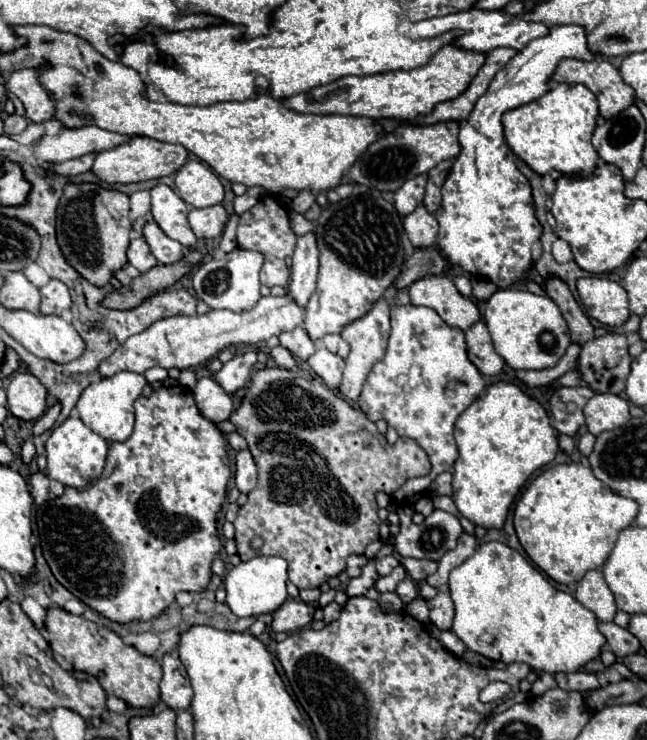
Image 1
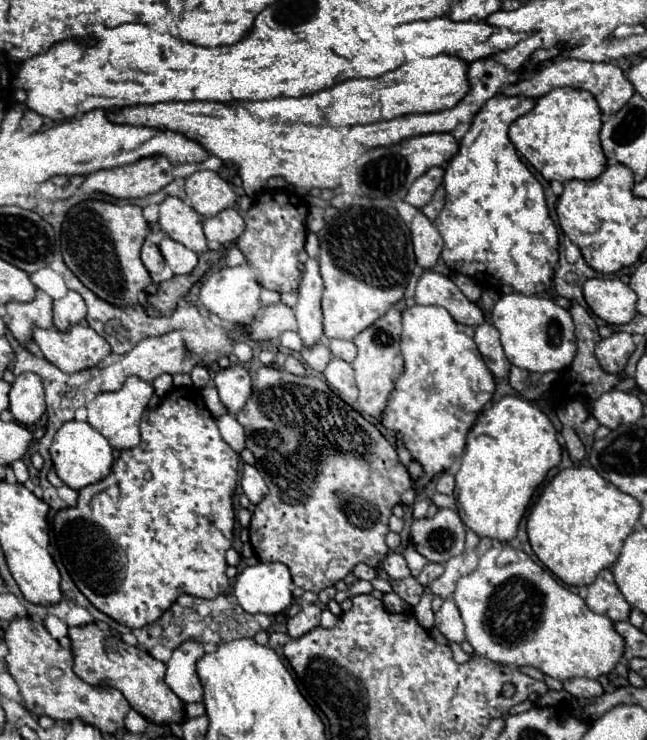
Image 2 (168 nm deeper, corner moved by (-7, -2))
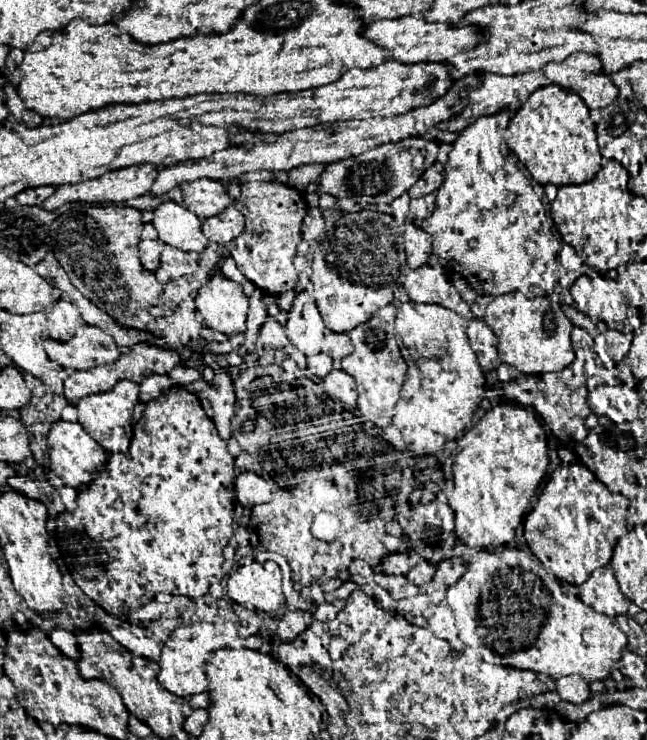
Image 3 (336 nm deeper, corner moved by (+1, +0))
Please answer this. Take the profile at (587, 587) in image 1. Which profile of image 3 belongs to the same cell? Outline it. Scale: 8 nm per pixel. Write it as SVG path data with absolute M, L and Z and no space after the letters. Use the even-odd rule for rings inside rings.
M609 566L593 570L589 580L581 584L579 596L591 610L609 618L617 614L627 614L629 608L629 600L621 594L619 584Z

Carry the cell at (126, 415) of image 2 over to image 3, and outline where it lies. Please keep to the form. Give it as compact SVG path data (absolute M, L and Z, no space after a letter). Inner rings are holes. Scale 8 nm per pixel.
M121 380L109 392L87 396L87 398L79 400L75 404L77 422L83 426L83 430L87 430L89 438L97 446L103 446L103 450L107 450L109 454L127 452L129 450L129 442L131 442L131 434L133 434L133 410L138 402L139 386L135 386L129 380Z

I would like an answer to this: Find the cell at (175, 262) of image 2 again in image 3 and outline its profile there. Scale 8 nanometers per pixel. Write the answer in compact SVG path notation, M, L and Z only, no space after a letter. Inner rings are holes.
M163 246L163 256L161 256L161 268L163 272L171 278L183 278L183 276L191 276L197 268L197 254L183 254L171 246Z

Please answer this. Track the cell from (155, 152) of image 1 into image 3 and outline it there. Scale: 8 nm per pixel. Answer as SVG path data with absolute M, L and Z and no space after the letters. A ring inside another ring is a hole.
M139 164L139 166L129 166L129 168L121 168L121 170L113 170L113 172L107 172L105 176L101 178L93 178L93 180L83 180L83 182L77 182L77 184L63 184L63 186L57 186L55 190L55 196L49 198L43 206L45 208L57 208L61 204L67 204L67 202L86 202L90 204L121 204L127 202L127 200L133 200L133 198L139 198L139 196L145 196L151 192L151 186L155 182L155 176L157 176L157 170L149 164Z

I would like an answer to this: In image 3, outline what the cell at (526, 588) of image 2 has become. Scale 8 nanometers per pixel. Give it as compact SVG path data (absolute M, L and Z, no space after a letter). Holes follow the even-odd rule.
M501 546L481 550L467 566L463 578L447 588L445 604L453 612L457 640L463 648L473 648L487 664L529 670L553 680L571 674L579 674L585 682L604 680L610 676L627 644L625 634L611 618L587 608L579 596L569 594L555 576L547 574L533 556L517 548Z

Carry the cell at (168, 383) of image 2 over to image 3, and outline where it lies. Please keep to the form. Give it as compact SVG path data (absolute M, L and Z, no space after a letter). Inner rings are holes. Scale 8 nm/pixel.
M149 376L143 380L143 384L139 386L141 392L141 402L149 402L155 400L161 392L169 390L173 386L173 382L167 376Z

